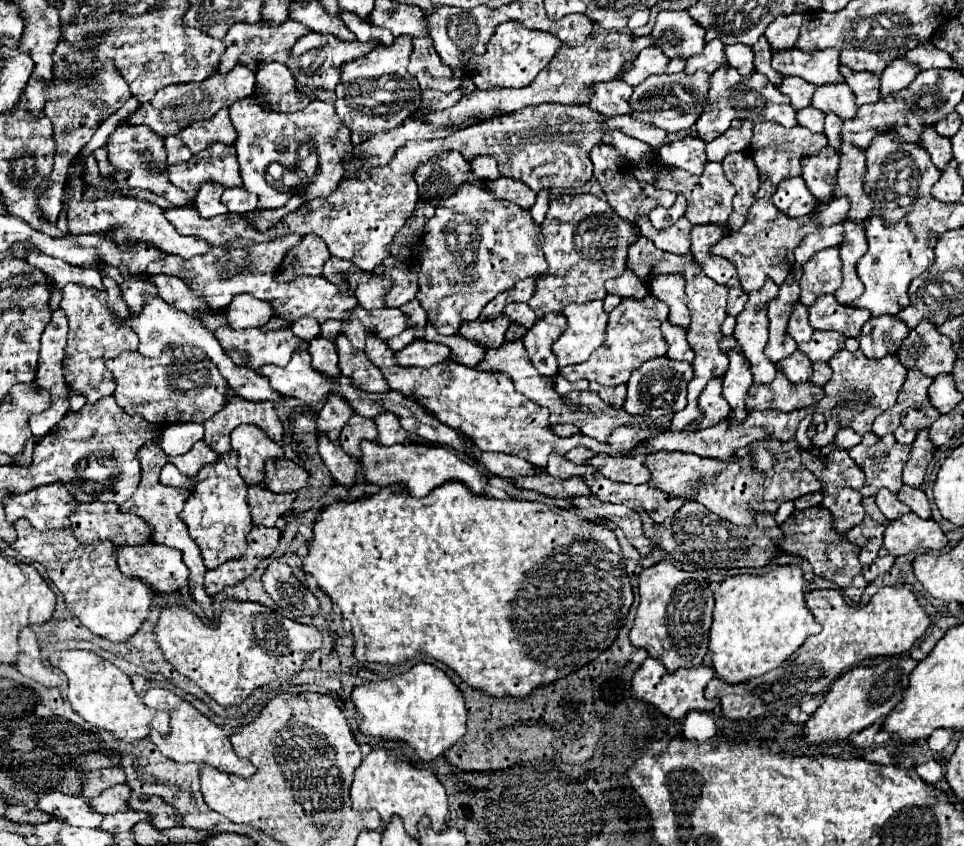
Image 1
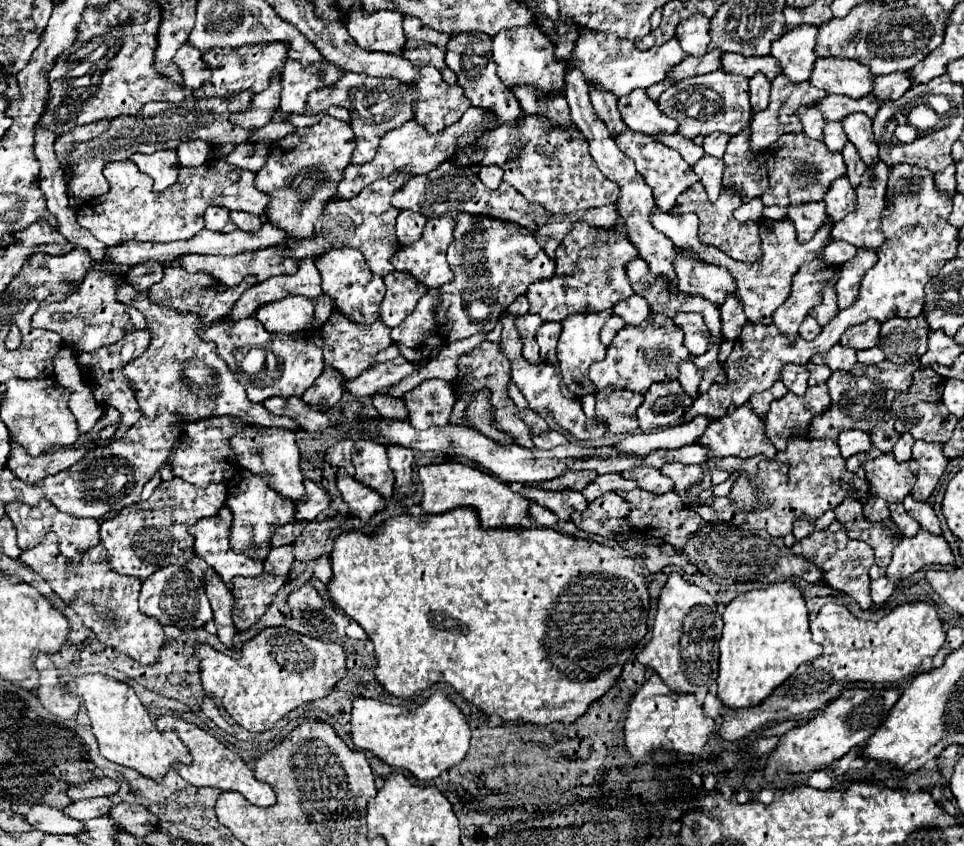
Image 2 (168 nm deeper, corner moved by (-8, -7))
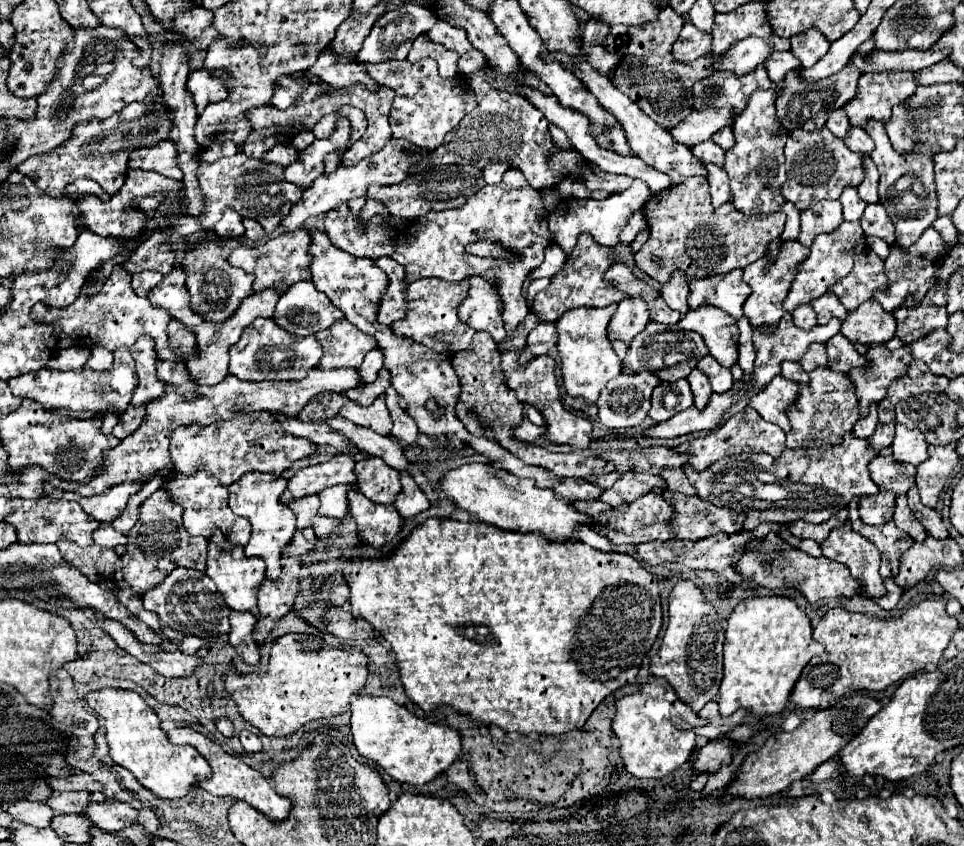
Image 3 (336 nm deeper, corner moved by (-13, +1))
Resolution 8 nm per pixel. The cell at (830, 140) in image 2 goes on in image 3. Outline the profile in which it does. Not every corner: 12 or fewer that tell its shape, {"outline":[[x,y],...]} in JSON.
{"outline":[[852,128],[844,140],[852,152],[870,154],[874,140],[862,128]]}

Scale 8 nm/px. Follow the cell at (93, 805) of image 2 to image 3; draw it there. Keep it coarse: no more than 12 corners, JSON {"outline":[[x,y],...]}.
{"outline":[[52,792],[46,800],[56,814],[78,814],[88,792]]}

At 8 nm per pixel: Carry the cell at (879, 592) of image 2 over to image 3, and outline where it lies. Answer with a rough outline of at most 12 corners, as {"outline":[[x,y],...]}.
{"outline":[[888,578],[888,592],[878,600],[884,610],[894,610],[904,590]]}

